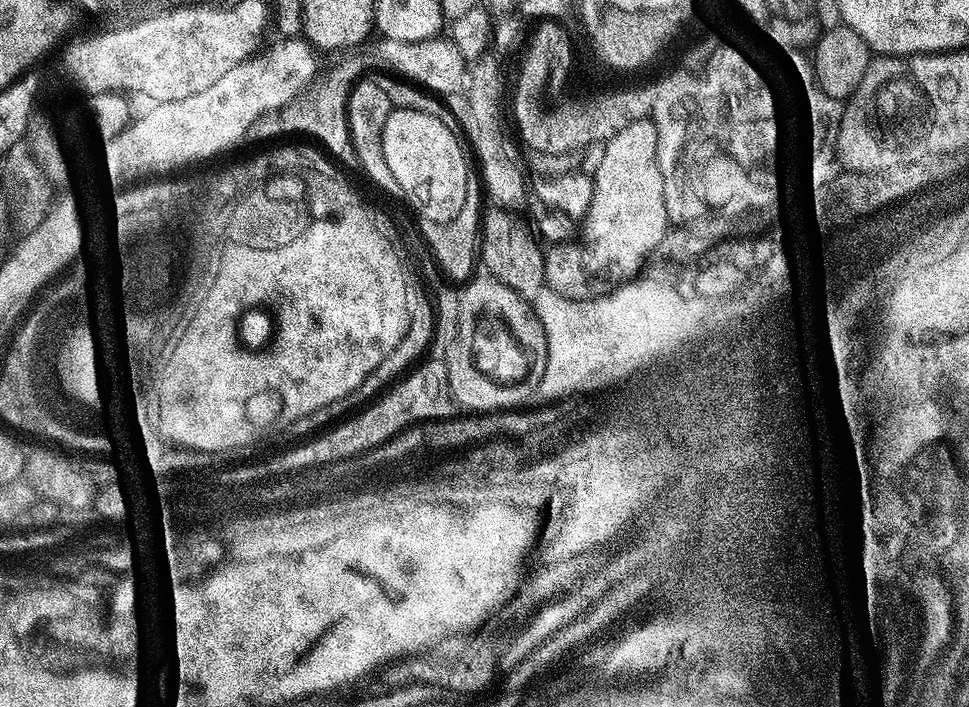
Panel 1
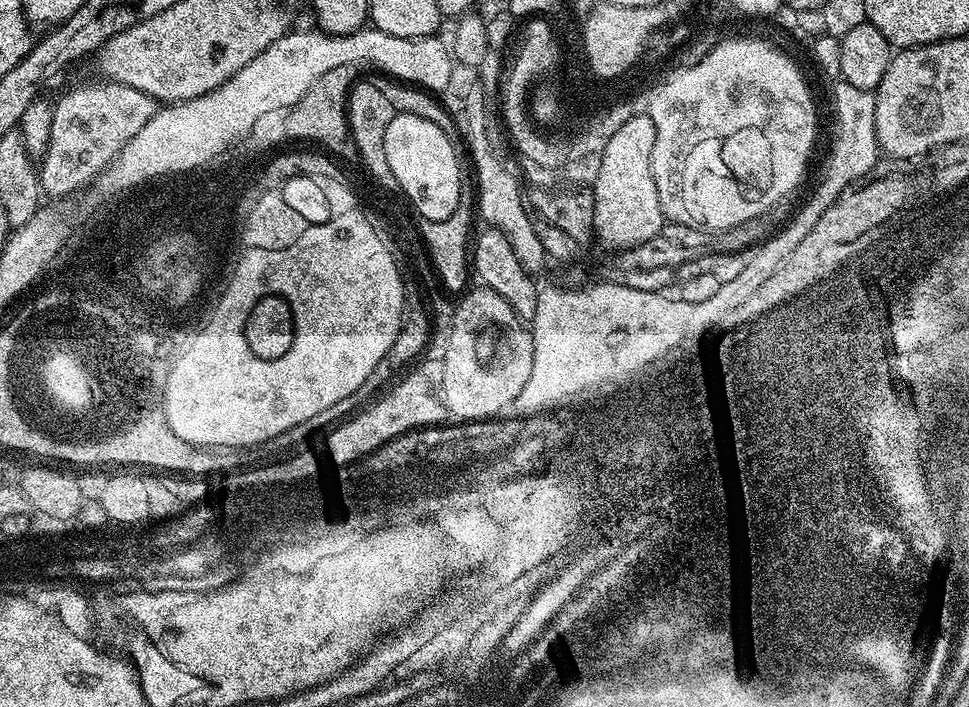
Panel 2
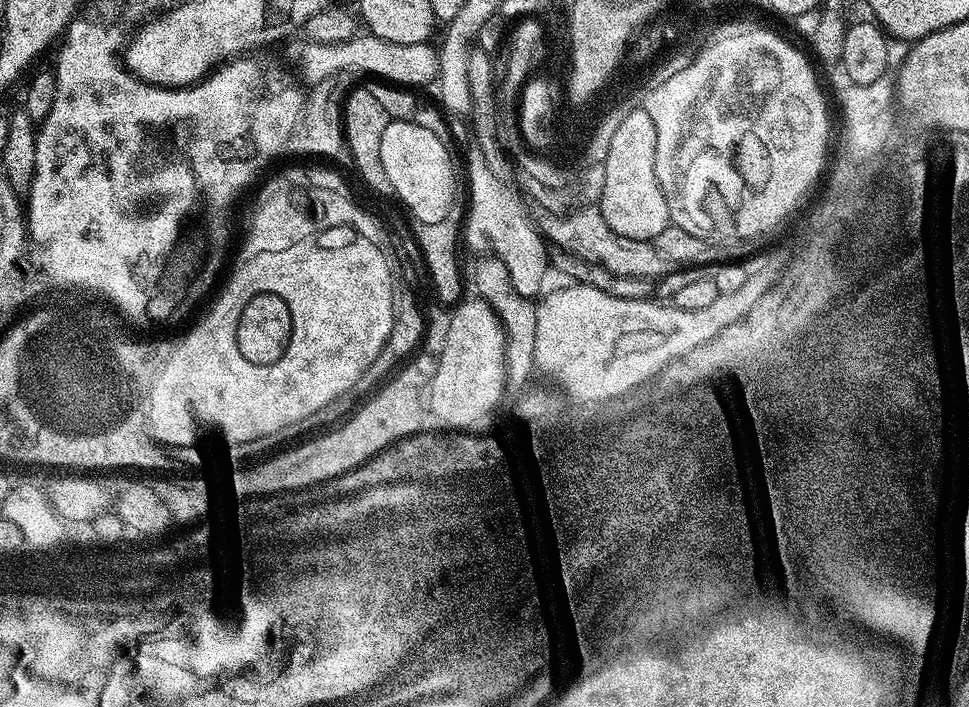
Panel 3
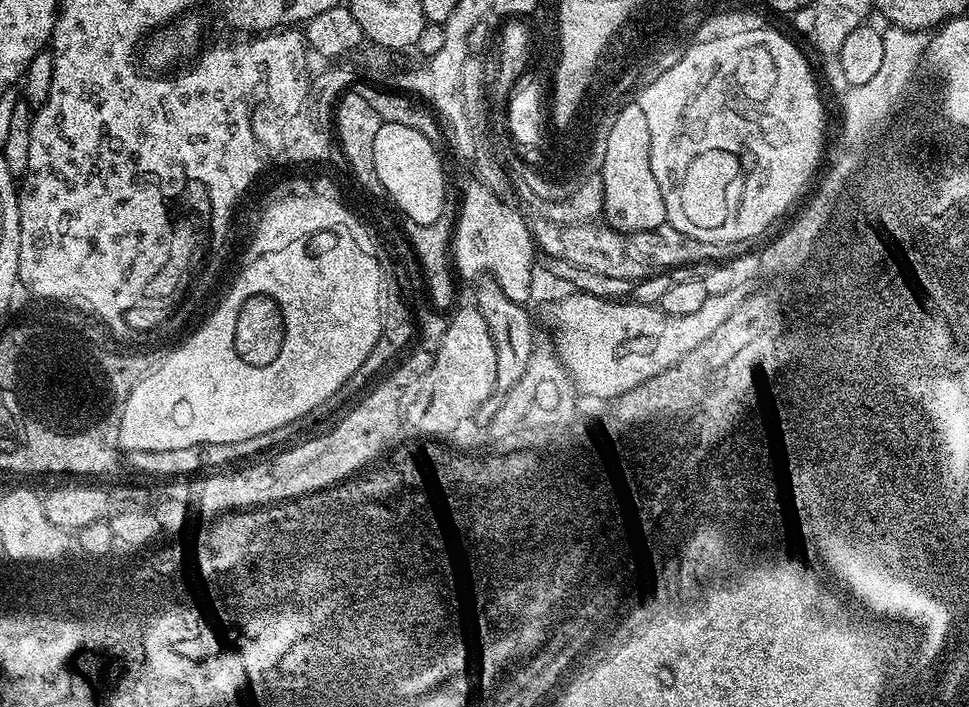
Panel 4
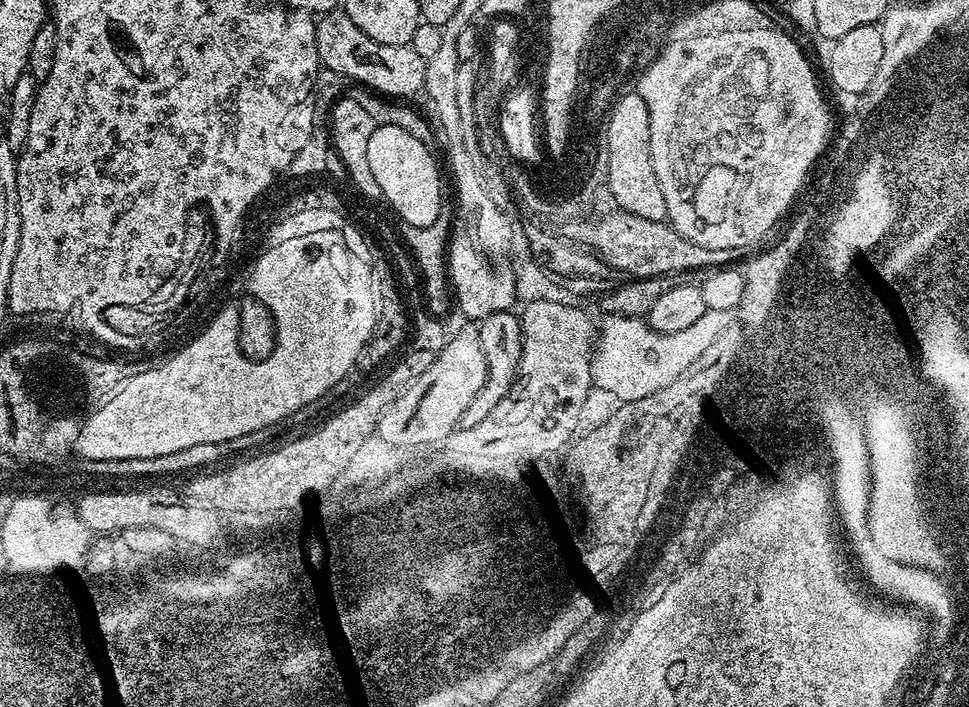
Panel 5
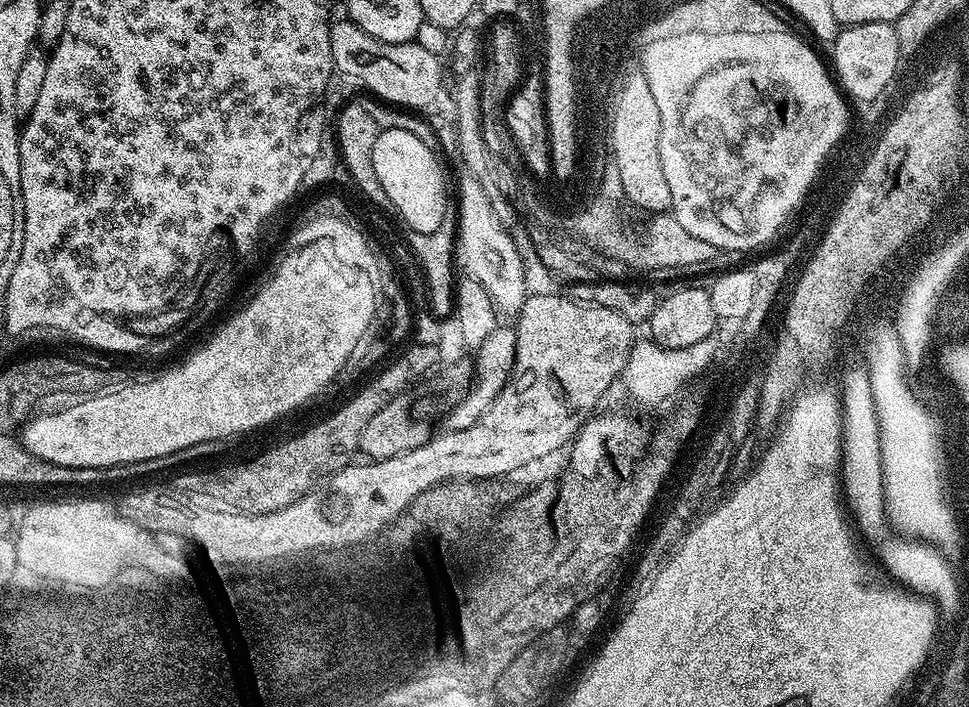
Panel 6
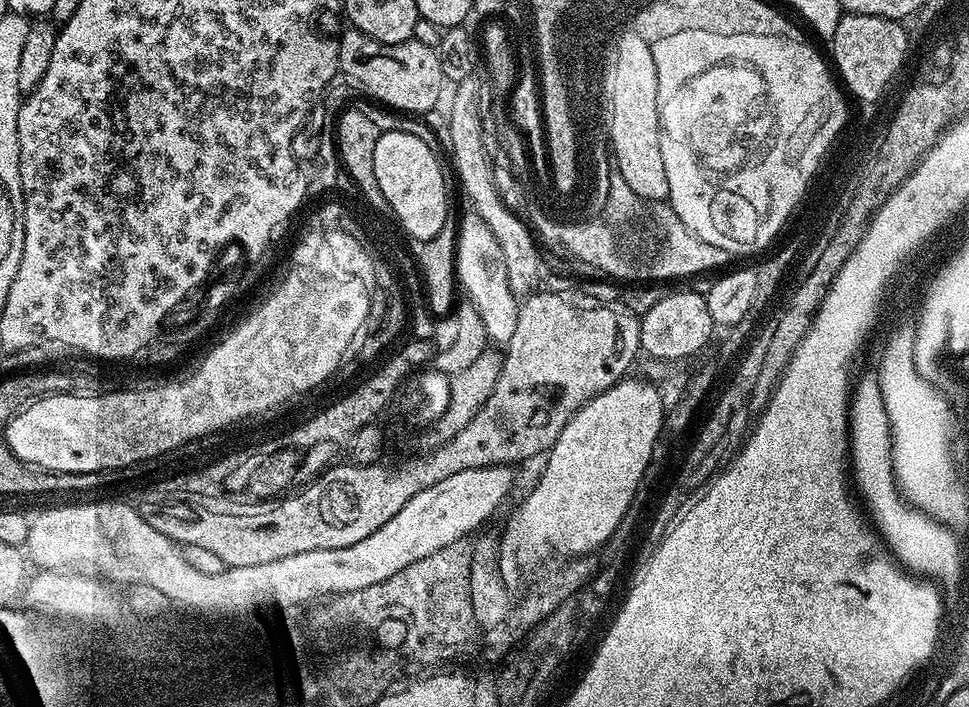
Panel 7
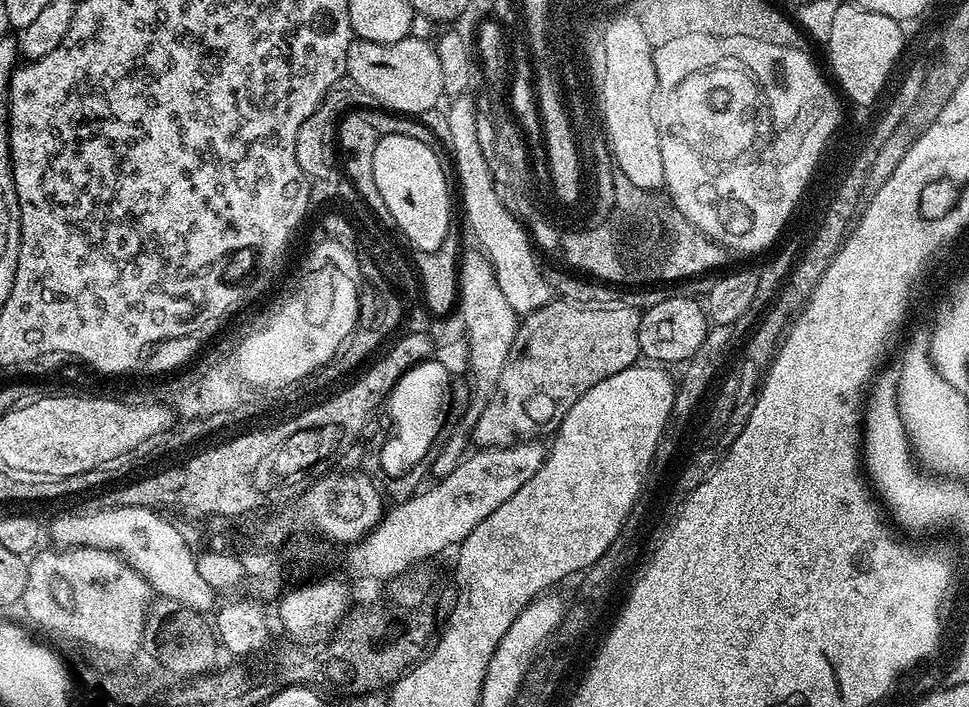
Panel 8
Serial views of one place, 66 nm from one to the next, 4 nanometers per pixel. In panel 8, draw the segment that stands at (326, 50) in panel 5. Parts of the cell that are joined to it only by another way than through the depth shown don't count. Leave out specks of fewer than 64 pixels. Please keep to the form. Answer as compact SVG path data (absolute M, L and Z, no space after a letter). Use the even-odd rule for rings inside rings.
M416 34L406 39L383 44L359 38L353 39L346 54L347 76L358 82L366 94L370 94L379 107L397 114L419 117L428 112L440 96L445 95L442 86L442 69L438 66L438 54L431 43L419 40Z

